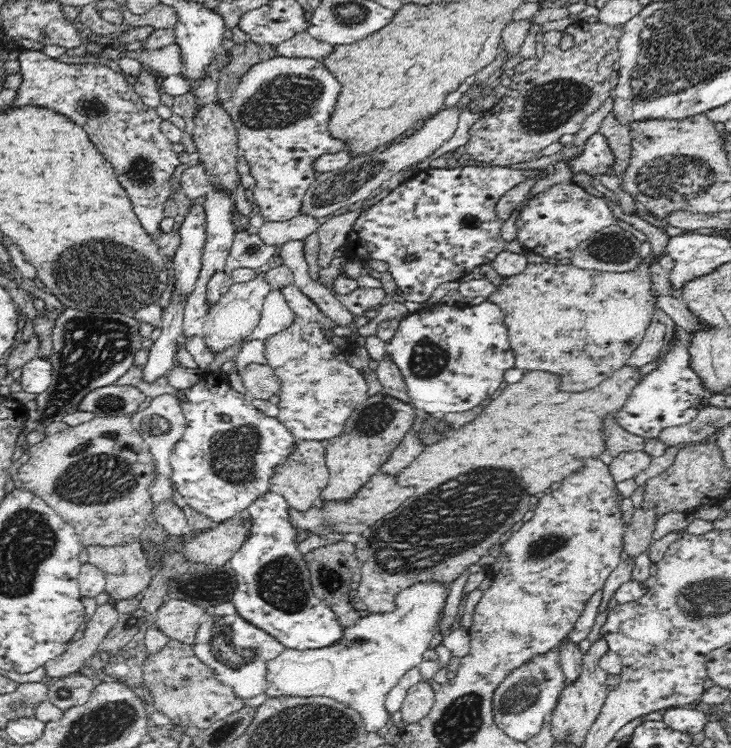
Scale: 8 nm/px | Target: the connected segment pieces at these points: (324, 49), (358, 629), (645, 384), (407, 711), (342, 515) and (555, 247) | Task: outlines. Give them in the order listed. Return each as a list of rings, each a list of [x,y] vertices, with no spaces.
[[[302,31],[292,38],[275,46],[275,56],[286,58],[316,58],[323,59],[333,51],[334,46],[312,38],[309,32]]]
[[[416,582],[396,594],[396,609],[390,613],[371,614],[359,618],[352,626],[344,628],[341,640],[312,650],[296,650],[286,648],[280,656],[266,662],[266,693],[269,697],[328,697],[337,700],[354,710],[362,717],[367,732],[378,732],[388,724],[390,714],[385,707],[385,698],[392,687],[410,670],[423,661],[426,650],[430,648],[430,640],[437,631],[438,620],[442,618],[446,598],[450,592],[441,582]]]
[[[676,336],[672,338],[670,350],[664,356],[658,367],[644,375],[639,384],[633,389],[631,396],[618,412],[616,422],[626,431],[642,436],[642,438],[658,439],[660,432],[668,426],[688,424],[696,418],[697,412],[709,404],[712,393],[704,389],[701,378],[690,369],[690,353],[682,347]]]
[[[420,681],[410,687],[400,709],[403,722],[412,724],[422,720],[435,701],[435,691],[429,681]]]
[[[379,472],[354,494],[354,498],[338,500],[338,502],[335,500],[318,500],[308,510],[296,510],[289,507],[288,518],[292,521],[296,530],[306,530],[310,534],[338,532],[343,535],[354,532],[354,534],[362,535],[380,518],[384,518],[403,502],[406,502],[412,494],[414,494],[414,488],[400,486],[396,477]]]
[[[572,182],[552,185],[545,192],[528,201],[526,199],[528,196],[519,204],[522,208],[515,222],[517,239],[527,252],[532,251],[543,257],[571,259],[581,242],[595,232],[616,224],[616,217],[606,200],[590,195]]]

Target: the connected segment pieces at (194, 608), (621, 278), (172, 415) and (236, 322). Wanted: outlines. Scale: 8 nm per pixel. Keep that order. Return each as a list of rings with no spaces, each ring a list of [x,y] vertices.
[[[167,598],[156,612],[153,624],[169,639],[190,645],[195,641],[196,631],[207,617],[206,610],[186,600]]]
[[[649,256],[630,272],[584,270],[572,263],[528,263],[524,272],[505,277],[486,300],[497,304],[505,314],[516,368],[558,374],[562,380],[560,390],[582,392],[627,366],[632,352],[642,343],[648,326],[655,320],[653,285],[649,278],[649,264],[653,260]]]
[[[172,394],[161,395],[160,397],[154,398],[150,402],[150,406],[142,411],[136,411],[130,415],[131,423],[133,427],[138,431],[138,434],[145,440],[145,444],[149,447],[149,450],[154,456],[154,461],[156,461],[156,478],[153,479],[152,484],[150,484],[150,490],[148,494],[151,495],[153,500],[153,510],[156,510],[156,506],[168,498],[173,498],[172,496],[172,484],[170,473],[170,455],[176,442],[178,442],[186,428],[185,416],[182,412],[182,407],[180,407],[180,400]]]
[[[260,273],[249,281],[234,283],[228,292],[209,308],[202,338],[211,352],[222,353],[230,346],[245,341],[259,324],[264,298],[272,289],[264,273]]]

